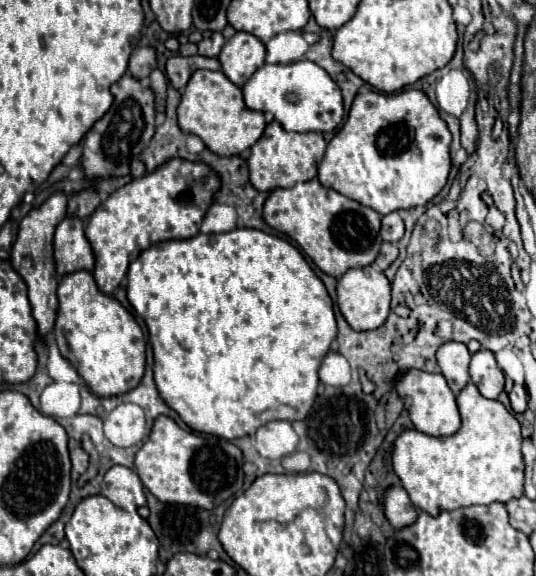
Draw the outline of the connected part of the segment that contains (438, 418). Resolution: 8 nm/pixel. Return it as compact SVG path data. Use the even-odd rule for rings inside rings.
M406 370L394 378L394 390L402 400L406 400L406 410L416 430L428 436L450 436L460 428L460 414L456 408L456 398L446 384L442 374L424 372L424 370Z

